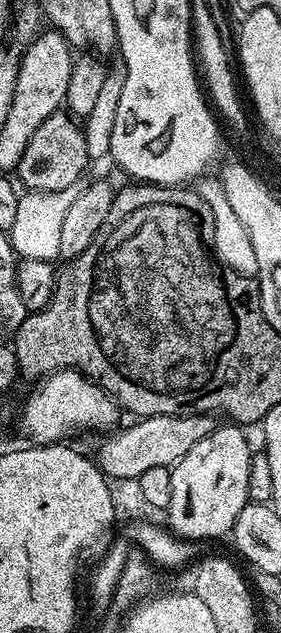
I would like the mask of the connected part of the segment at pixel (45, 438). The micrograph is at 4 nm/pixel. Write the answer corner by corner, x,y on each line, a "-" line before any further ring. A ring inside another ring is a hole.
60,370
37,381
32,395
24,402
20,410
20,430
36,444
60,444
71,434
80,434
83,430
104,430
108,432
117,425
122,411
111,396
95,382
89,380
77,370

